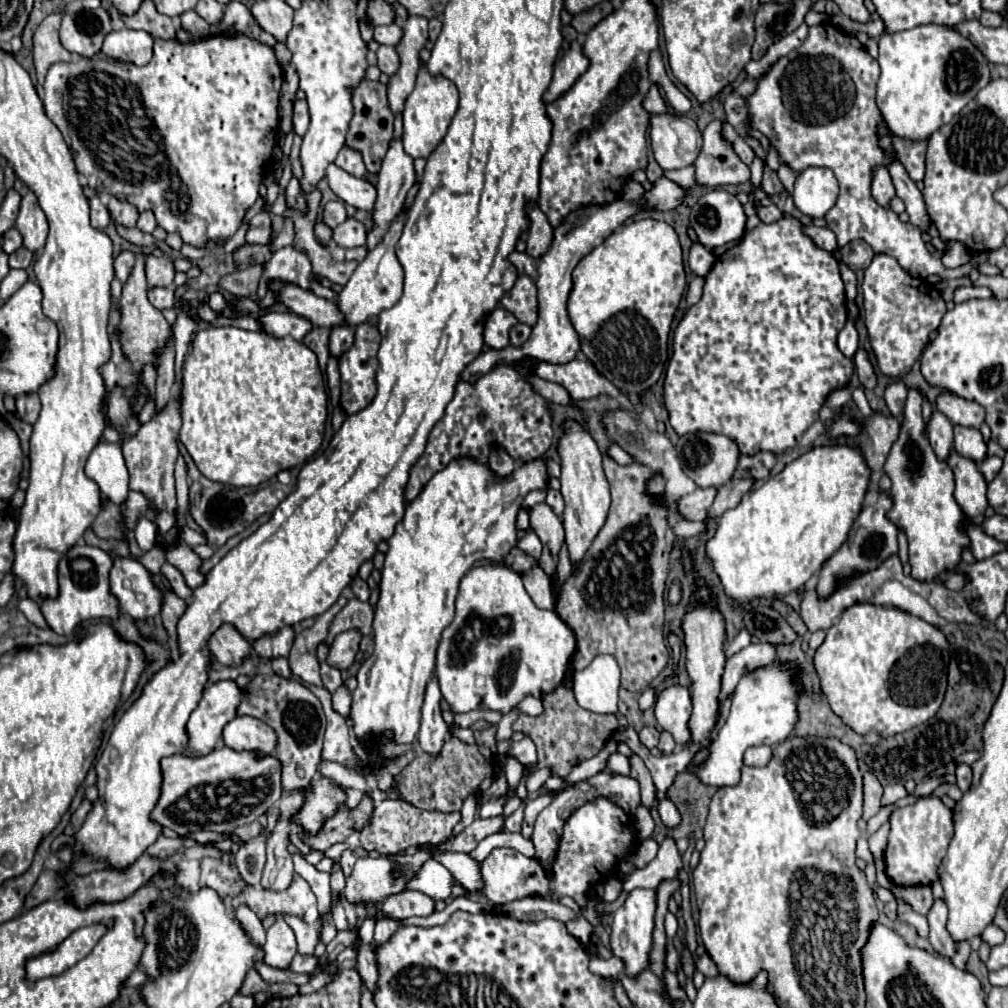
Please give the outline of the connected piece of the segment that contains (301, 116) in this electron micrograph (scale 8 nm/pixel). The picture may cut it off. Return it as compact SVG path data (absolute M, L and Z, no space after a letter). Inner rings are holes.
M294 100L292 120L294 120L294 132L298 136L304 136L306 130L308 130L308 124L310 124L310 114L308 114L306 100Z

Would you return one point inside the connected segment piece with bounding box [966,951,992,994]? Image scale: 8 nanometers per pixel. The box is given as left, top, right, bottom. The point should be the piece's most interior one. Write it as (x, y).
(974, 965)

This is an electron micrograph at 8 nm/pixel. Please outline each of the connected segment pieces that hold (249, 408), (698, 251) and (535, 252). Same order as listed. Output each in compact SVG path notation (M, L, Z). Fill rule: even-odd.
M204 328L194 336L192 352L184 360L180 392L180 442L198 470L228 486L258 486L282 470L306 462L322 444L328 416L328 396L316 354L294 338L272 338L266 332L240 328Z
M692 244L688 264L690 264L690 270L692 270L696 276L702 276L702 278L704 278L704 276L710 272L714 260L716 260L716 256L714 256L708 248L704 248L702 244Z
M532 204L528 208L528 218L530 218L530 228L528 228L526 252L538 260L544 252L548 252L552 238L554 238L554 230L552 230L548 218L544 216L544 212L536 204Z

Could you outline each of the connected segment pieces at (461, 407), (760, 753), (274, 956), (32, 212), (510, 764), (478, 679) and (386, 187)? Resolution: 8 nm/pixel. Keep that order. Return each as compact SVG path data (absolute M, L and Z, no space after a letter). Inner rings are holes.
M510 364L496 366L476 382L460 380L452 402L446 406L444 416L436 422L428 436L428 444L418 462L410 468L410 480L404 490L404 500L412 502L430 478L444 470L452 460L472 458L486 464L492 446L504 446L514 464L522 466L530 460L542 458L552 446L552 410L548 402L532 388L532 384Z
M754 746L746 750L744 764L746 766L766 766L772 760L772 748L770 746Z
M282 916L276 918L276 922L266 930L266 944L264 950L264 962L272 968L288 968L294 954L296 954L296 936L292 928L284 922Z
M32 192L22 194L22 206L20 214L16 218L16 228L20 230L24 238L24 246L30 252L40 252L46 244L48 236L48 224L42 208L38 208L38 200Z
M508 758L504 774L508 780L508 790L506 790L504 798L512 798L516 794L516 782L520 782L520 778L522 778L522 764L518 764L514 758Z
M484 564L484 566L476 566L468 570L460 582L460 592L456 596L456 616L452 624L442 632L442 638L440 638L440 646L436 654L436 678L440 684L440 692L444 700L450 704L450 710L454 714L464 714L464 712L486 708L486 710L500 712L504 716L510 710L518 708L518 704L526 696L544 698L546 694L554 692L560 684L564 684L572 670L570 664L572 664L574 652L576 652L576 636L572 628L556 612L542 610L532 602L532 598L524 590L522 576L518 572L506 568L504 564ZM494 626L500 628L498 634L492 632ZM460 632L464 632L468 638L470 636L476 638L472 644L472 658L456 660L452 656L456 650L454 642ZM504 660L510 660L508 674L506 674L508 680L502 676Z
M392 140L390 148L388 148L388 154L386 154L386 158L382 162L382 170L378 172L378 184L376 184L378 198L376 198L376 204L374 204L374 210L372 210L372 230L366 236L366 248L368 250L374 250L382 242L382 238L388 232L390 224L400 214L400 210L404 206L404 200L406 200L406 194L414 186L414 182L416 182L414 160L404 152L404 148L402 148L402 144L398 140Z

